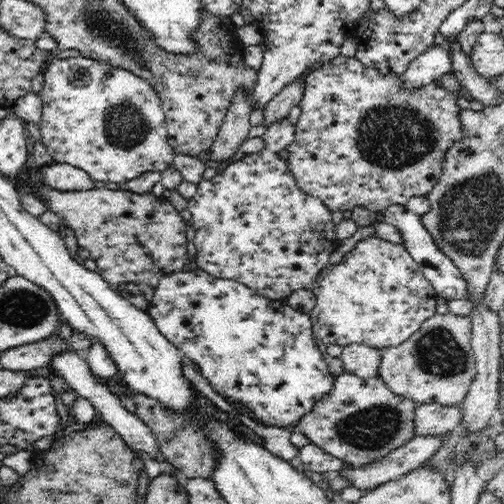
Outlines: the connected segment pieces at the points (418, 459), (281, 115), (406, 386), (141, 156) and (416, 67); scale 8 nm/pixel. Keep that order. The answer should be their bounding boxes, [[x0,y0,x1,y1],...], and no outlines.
[[339,435,442,490],[263,76,304,128],[378,311,476,405],[39,57,175,184],[400,45,451,88]]

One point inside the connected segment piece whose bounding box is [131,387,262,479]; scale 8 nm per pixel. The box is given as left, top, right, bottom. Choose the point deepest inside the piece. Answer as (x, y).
(183, 437)

